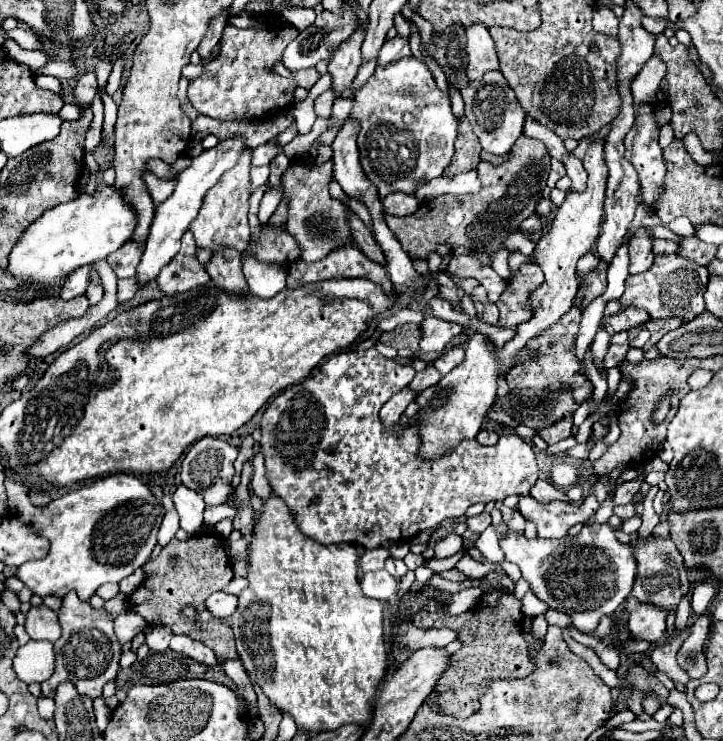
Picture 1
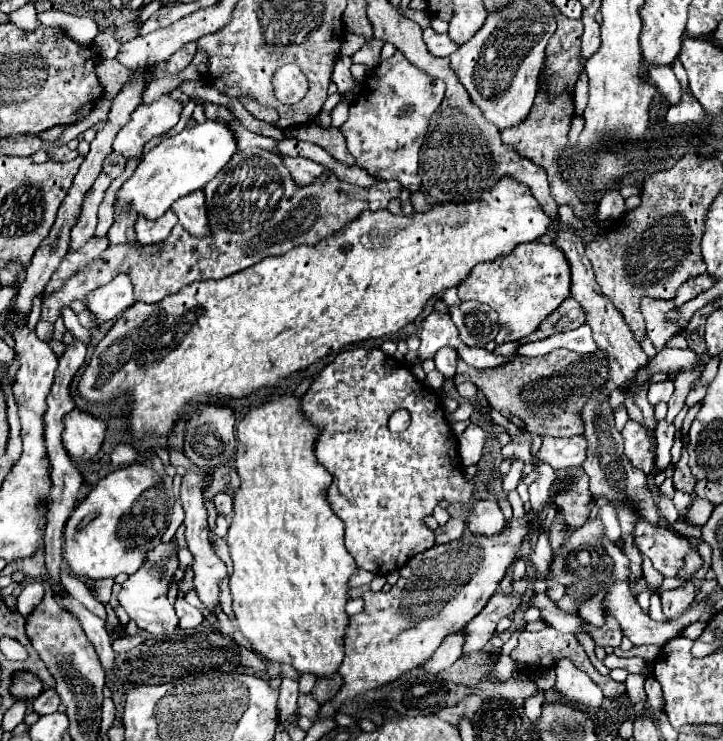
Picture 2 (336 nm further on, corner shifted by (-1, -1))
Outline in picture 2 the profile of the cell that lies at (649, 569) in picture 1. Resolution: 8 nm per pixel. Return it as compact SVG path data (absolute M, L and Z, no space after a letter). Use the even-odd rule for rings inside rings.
M602 383L602 387L598 387L598 391L594 391L594 395L590 395L590 399L586 401L586 407L582 407L582 421L584 421L582 435L588 441L588 449L586 449L586 461L580 467L590 477L592 497L604 495L612 503L622 503L622 501L634 503L638 507L642 519L656 525L658 509L656 509L656 501L654 501L652 493L646 487L646 473L642 469L634 467L632 461L624 455L624 439L614 425L614 411L610 407L608 397L610 397L610 391L608 391L606 383Z

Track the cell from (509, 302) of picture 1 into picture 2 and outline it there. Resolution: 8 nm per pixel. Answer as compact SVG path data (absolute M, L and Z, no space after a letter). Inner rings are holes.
M524 243L518 245L510 255L494 261L480 263L472 269L470 277L460 283L458 297L462 301L476 299L488 303L500 315L500 333L496 343L518 341L538 329L546 315L554 313L564 299L570 297L570 263L554 243Z

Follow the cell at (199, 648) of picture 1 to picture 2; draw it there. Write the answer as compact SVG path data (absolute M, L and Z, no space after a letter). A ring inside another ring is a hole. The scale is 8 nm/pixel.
M170 541L160 543L158 547L146 553L146 563L142 563L140 571L130 575L122 583L122 589L118 593L118 603L138 623L140 629L154 633L154 635L174 633L178 629L178 617L176 617L174 605L168 601L168 587L170 587L170 581L176 569L178 569L178 545Z

